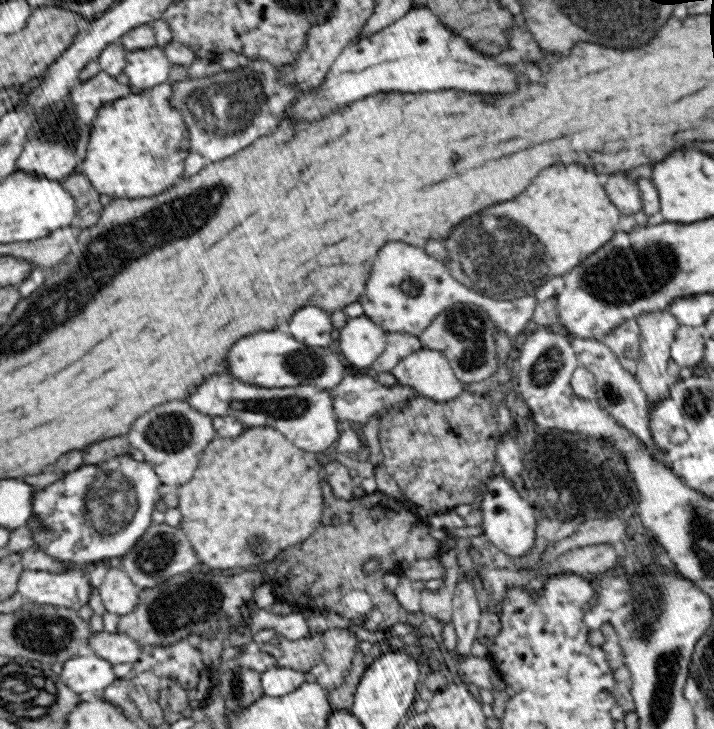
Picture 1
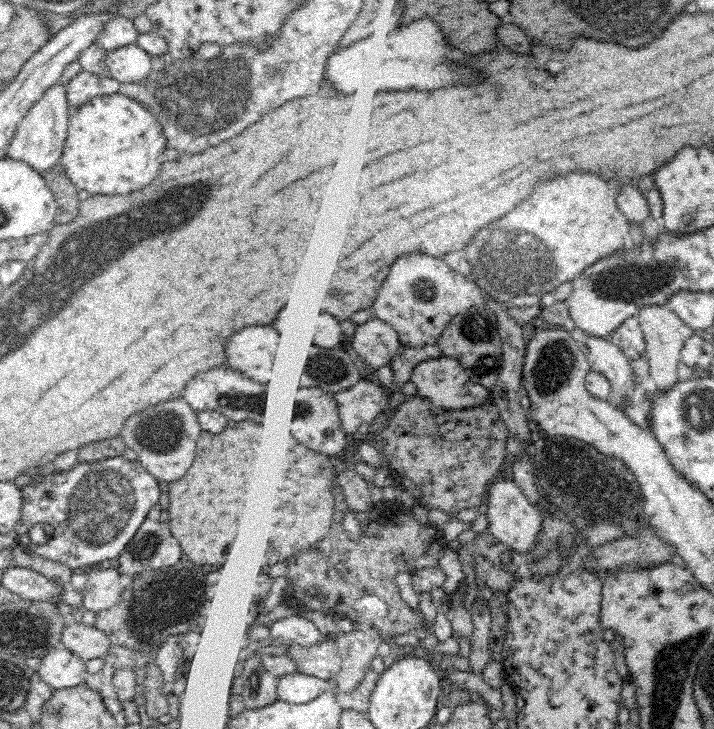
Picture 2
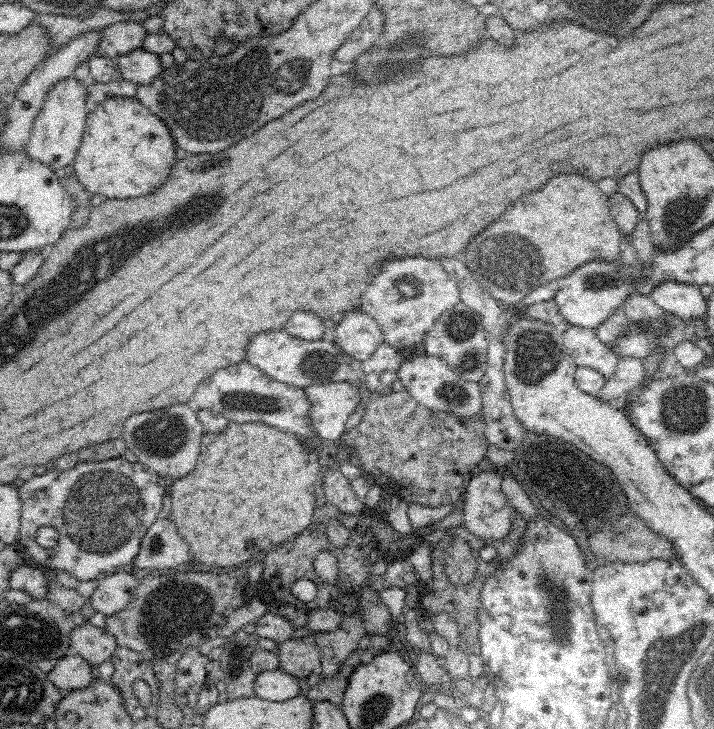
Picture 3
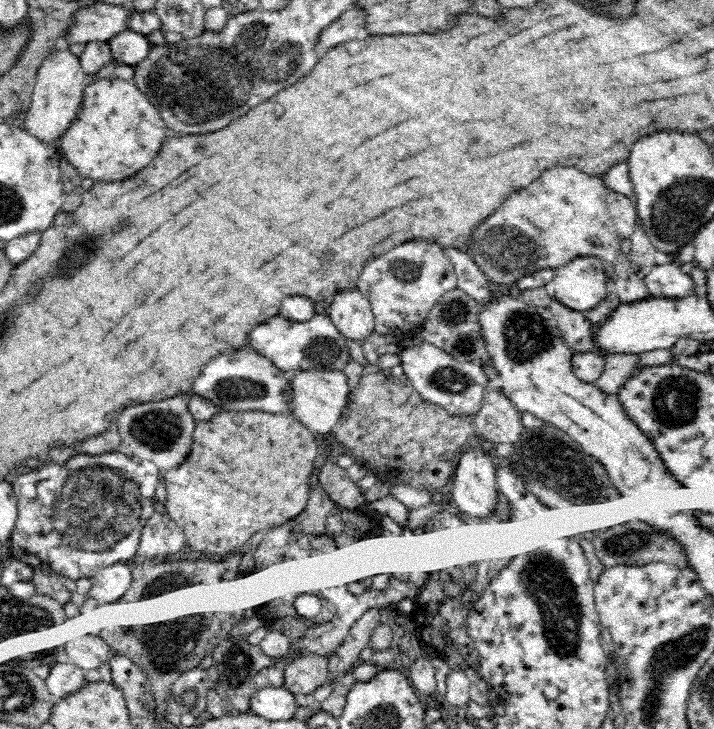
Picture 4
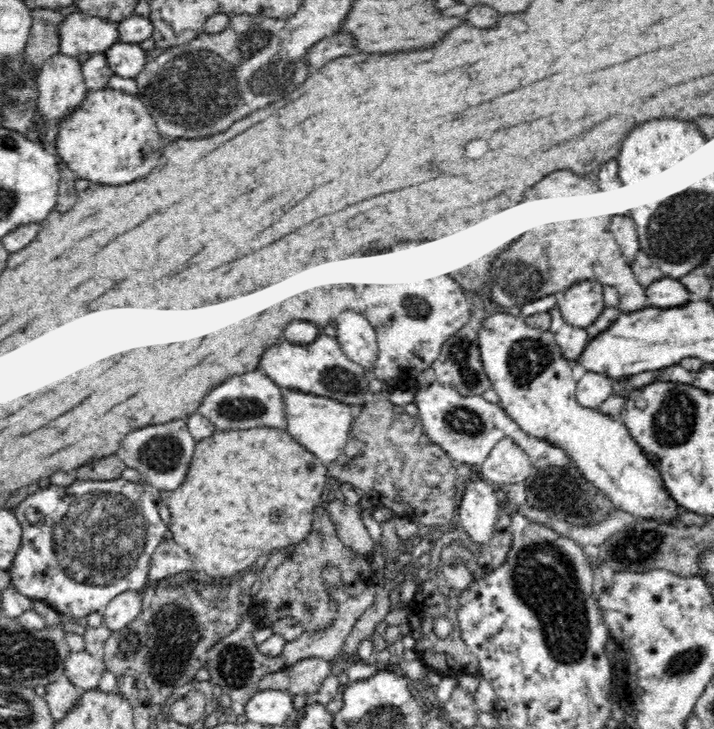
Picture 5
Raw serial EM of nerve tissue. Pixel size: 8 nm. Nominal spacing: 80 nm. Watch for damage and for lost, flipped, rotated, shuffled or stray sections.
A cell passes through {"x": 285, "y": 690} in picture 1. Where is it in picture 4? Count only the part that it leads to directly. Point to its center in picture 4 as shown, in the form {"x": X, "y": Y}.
{"x": 276, "y": 704}

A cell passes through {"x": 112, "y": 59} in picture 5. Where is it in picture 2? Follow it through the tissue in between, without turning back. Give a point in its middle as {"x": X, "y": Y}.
{"x": 130, "y": 64}

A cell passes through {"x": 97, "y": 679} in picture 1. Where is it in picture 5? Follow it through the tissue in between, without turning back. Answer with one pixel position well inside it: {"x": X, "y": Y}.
{"x": 62, "y": 697}

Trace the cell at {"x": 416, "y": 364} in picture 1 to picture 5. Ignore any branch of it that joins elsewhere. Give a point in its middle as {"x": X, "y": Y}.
{"x": 468, "y": 429}

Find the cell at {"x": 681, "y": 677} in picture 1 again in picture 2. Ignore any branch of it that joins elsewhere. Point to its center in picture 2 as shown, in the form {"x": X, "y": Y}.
{"x": 667, "y": 622}

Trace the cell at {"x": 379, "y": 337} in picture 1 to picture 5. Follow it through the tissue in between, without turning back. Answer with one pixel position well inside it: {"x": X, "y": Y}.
{"x": 356, "y": 337}

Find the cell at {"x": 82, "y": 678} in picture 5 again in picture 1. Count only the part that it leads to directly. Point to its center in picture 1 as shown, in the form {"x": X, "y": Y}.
{"x": 118, "y": 649}

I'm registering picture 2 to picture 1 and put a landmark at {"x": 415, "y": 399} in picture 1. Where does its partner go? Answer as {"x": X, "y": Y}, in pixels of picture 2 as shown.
{"x": 430, "y": 403}

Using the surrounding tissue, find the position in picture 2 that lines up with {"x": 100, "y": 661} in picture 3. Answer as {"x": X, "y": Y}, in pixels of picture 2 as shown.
{"x": 82, "y": 656}

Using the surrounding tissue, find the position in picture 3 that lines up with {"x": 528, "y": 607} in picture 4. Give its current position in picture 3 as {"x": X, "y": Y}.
{"x": 525, "y": 596}

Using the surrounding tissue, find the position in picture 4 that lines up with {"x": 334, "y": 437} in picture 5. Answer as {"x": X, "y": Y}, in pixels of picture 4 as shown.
{"x": 326, "y": 409}

